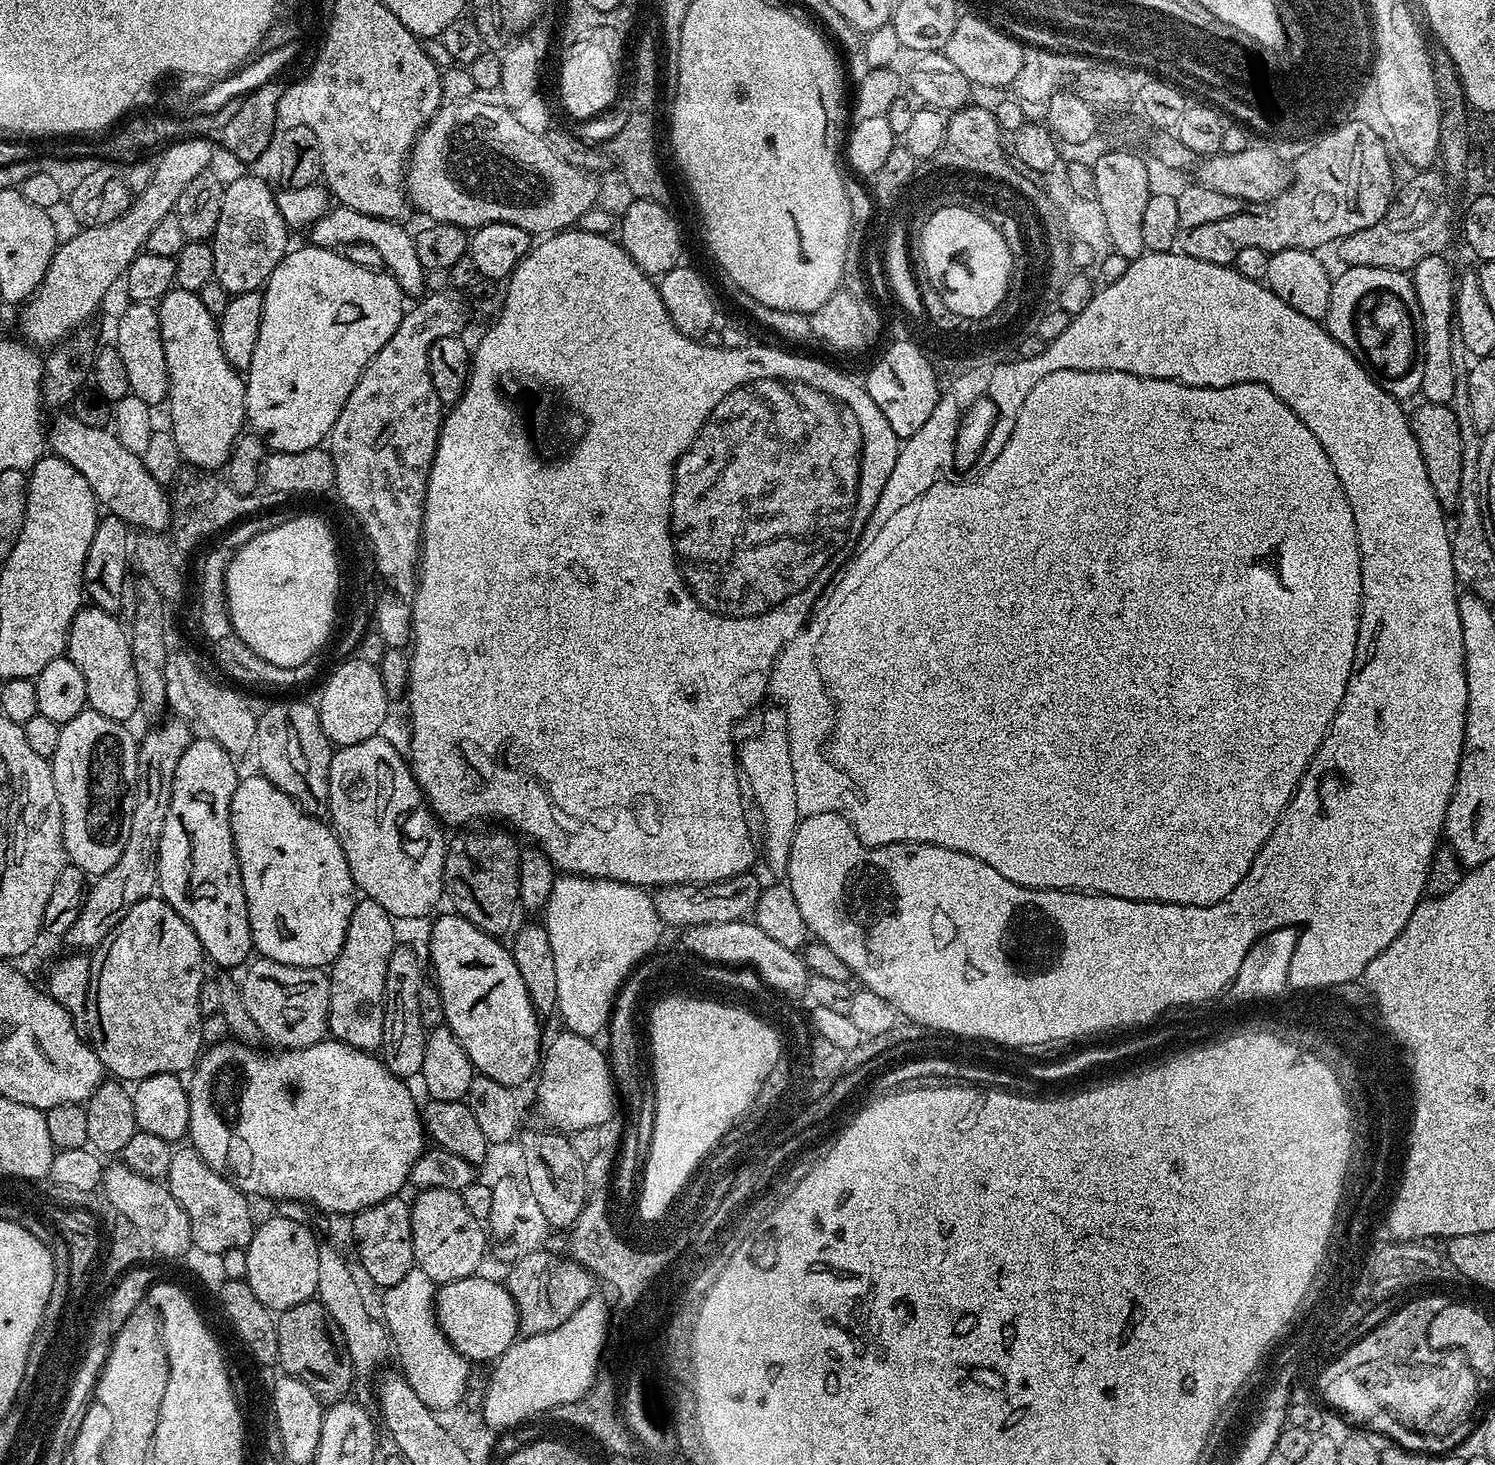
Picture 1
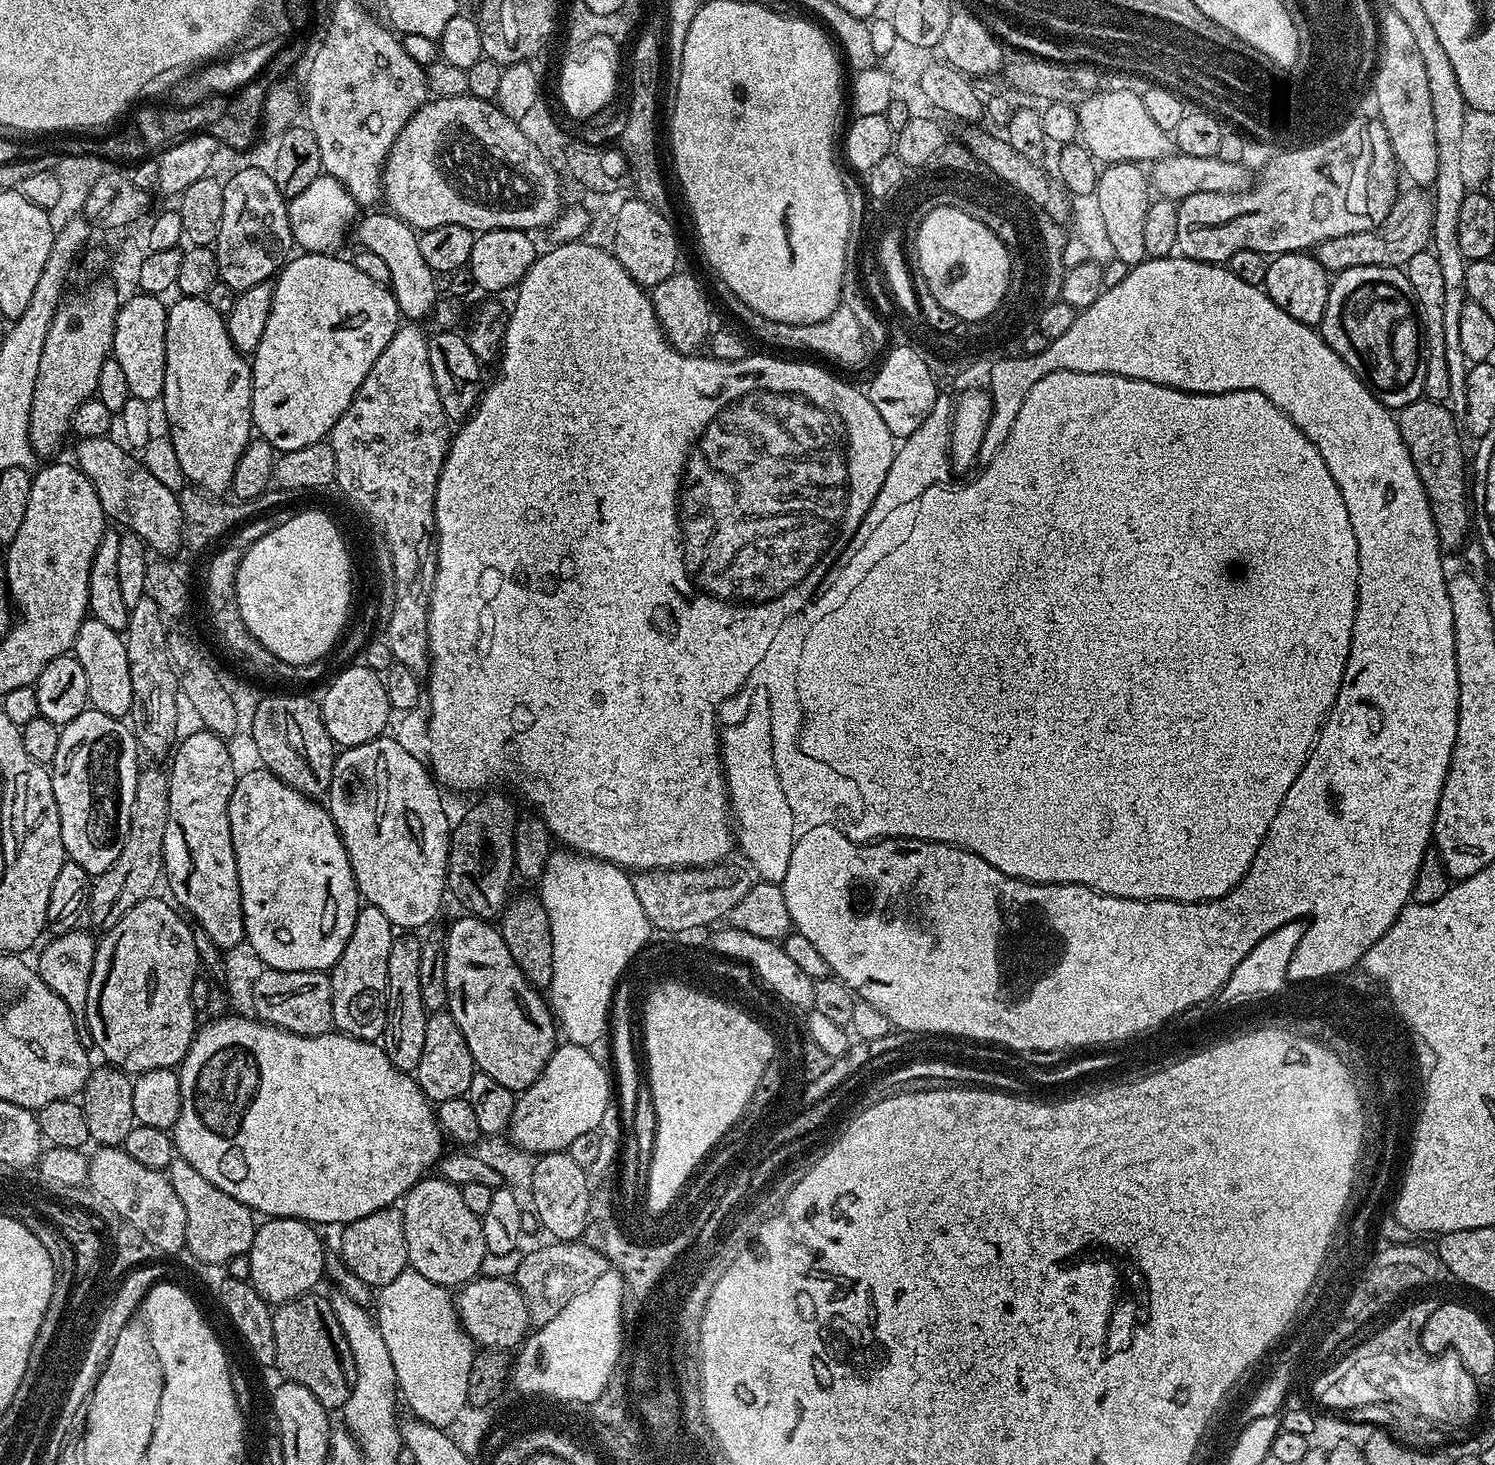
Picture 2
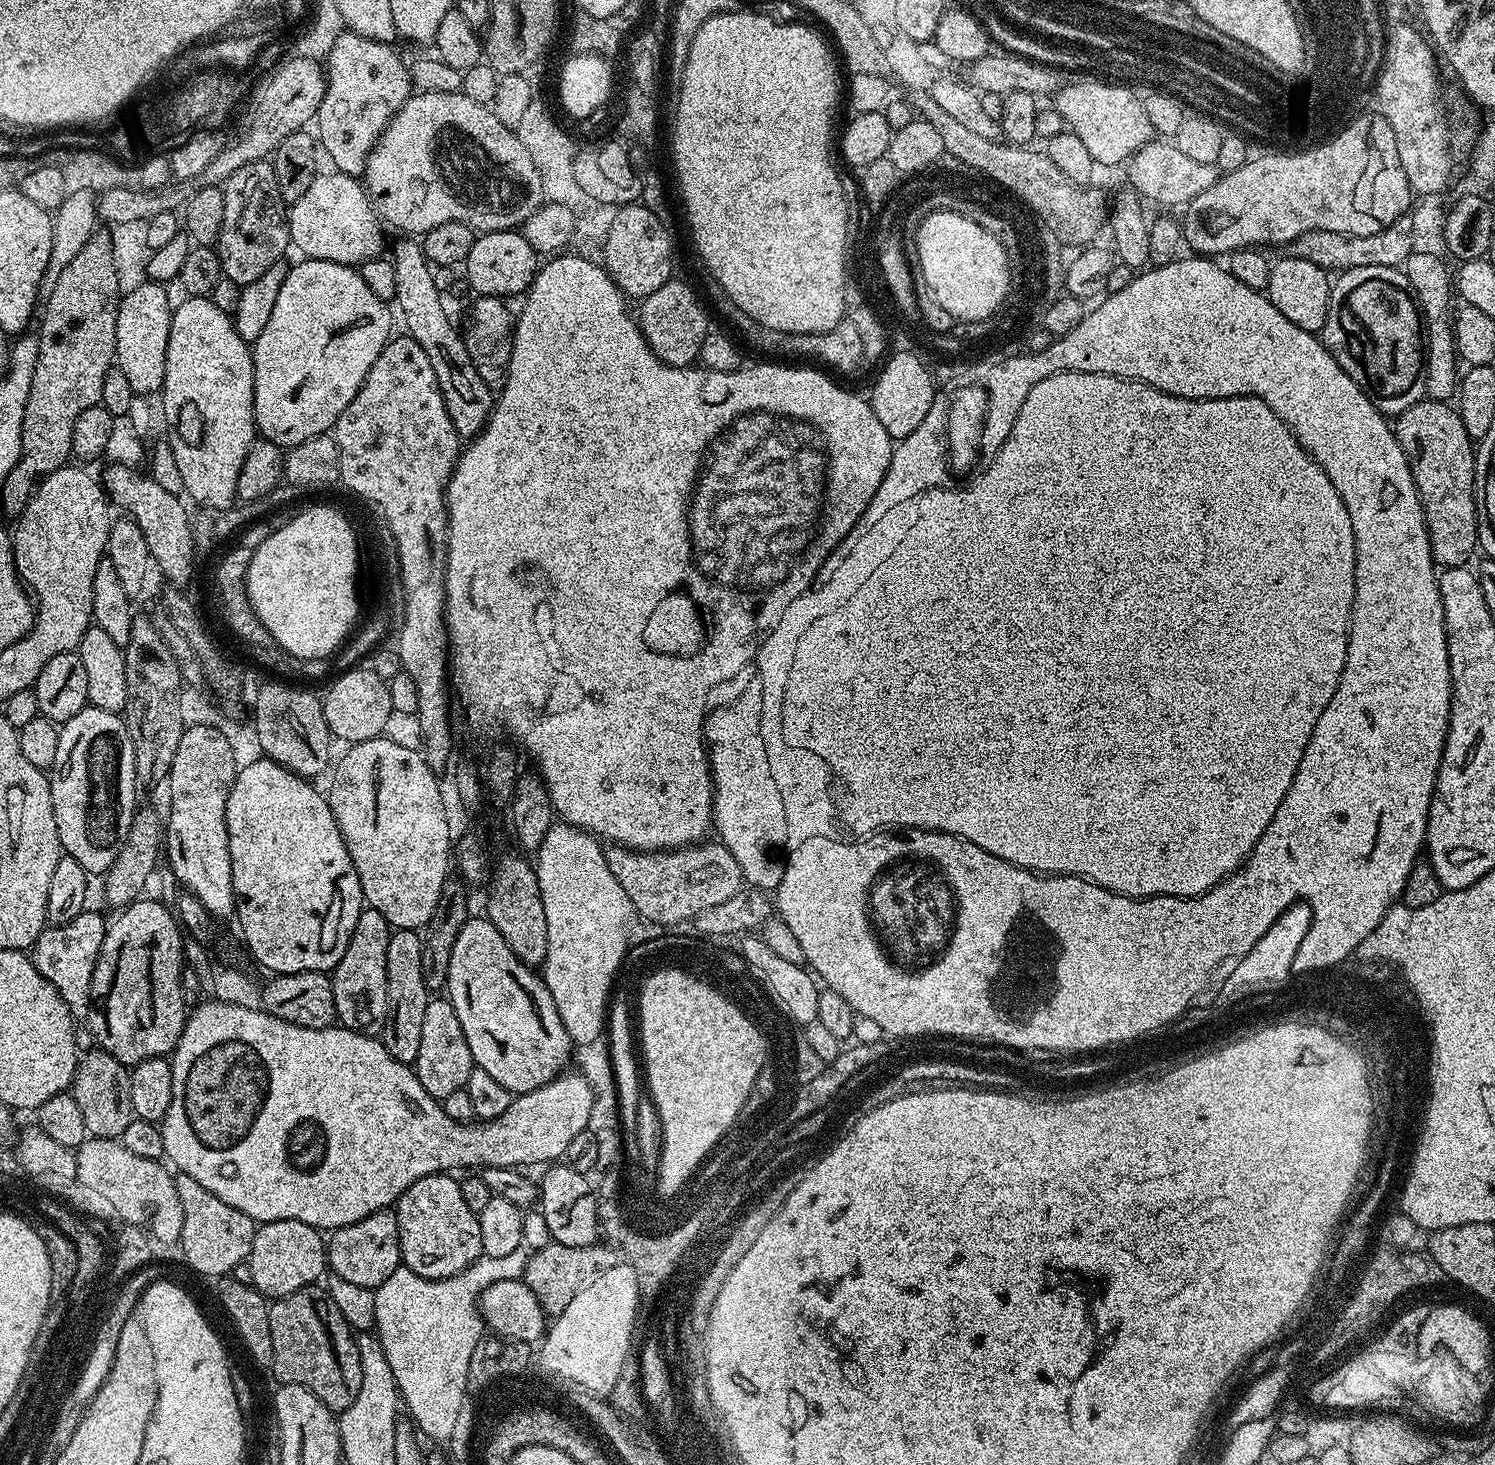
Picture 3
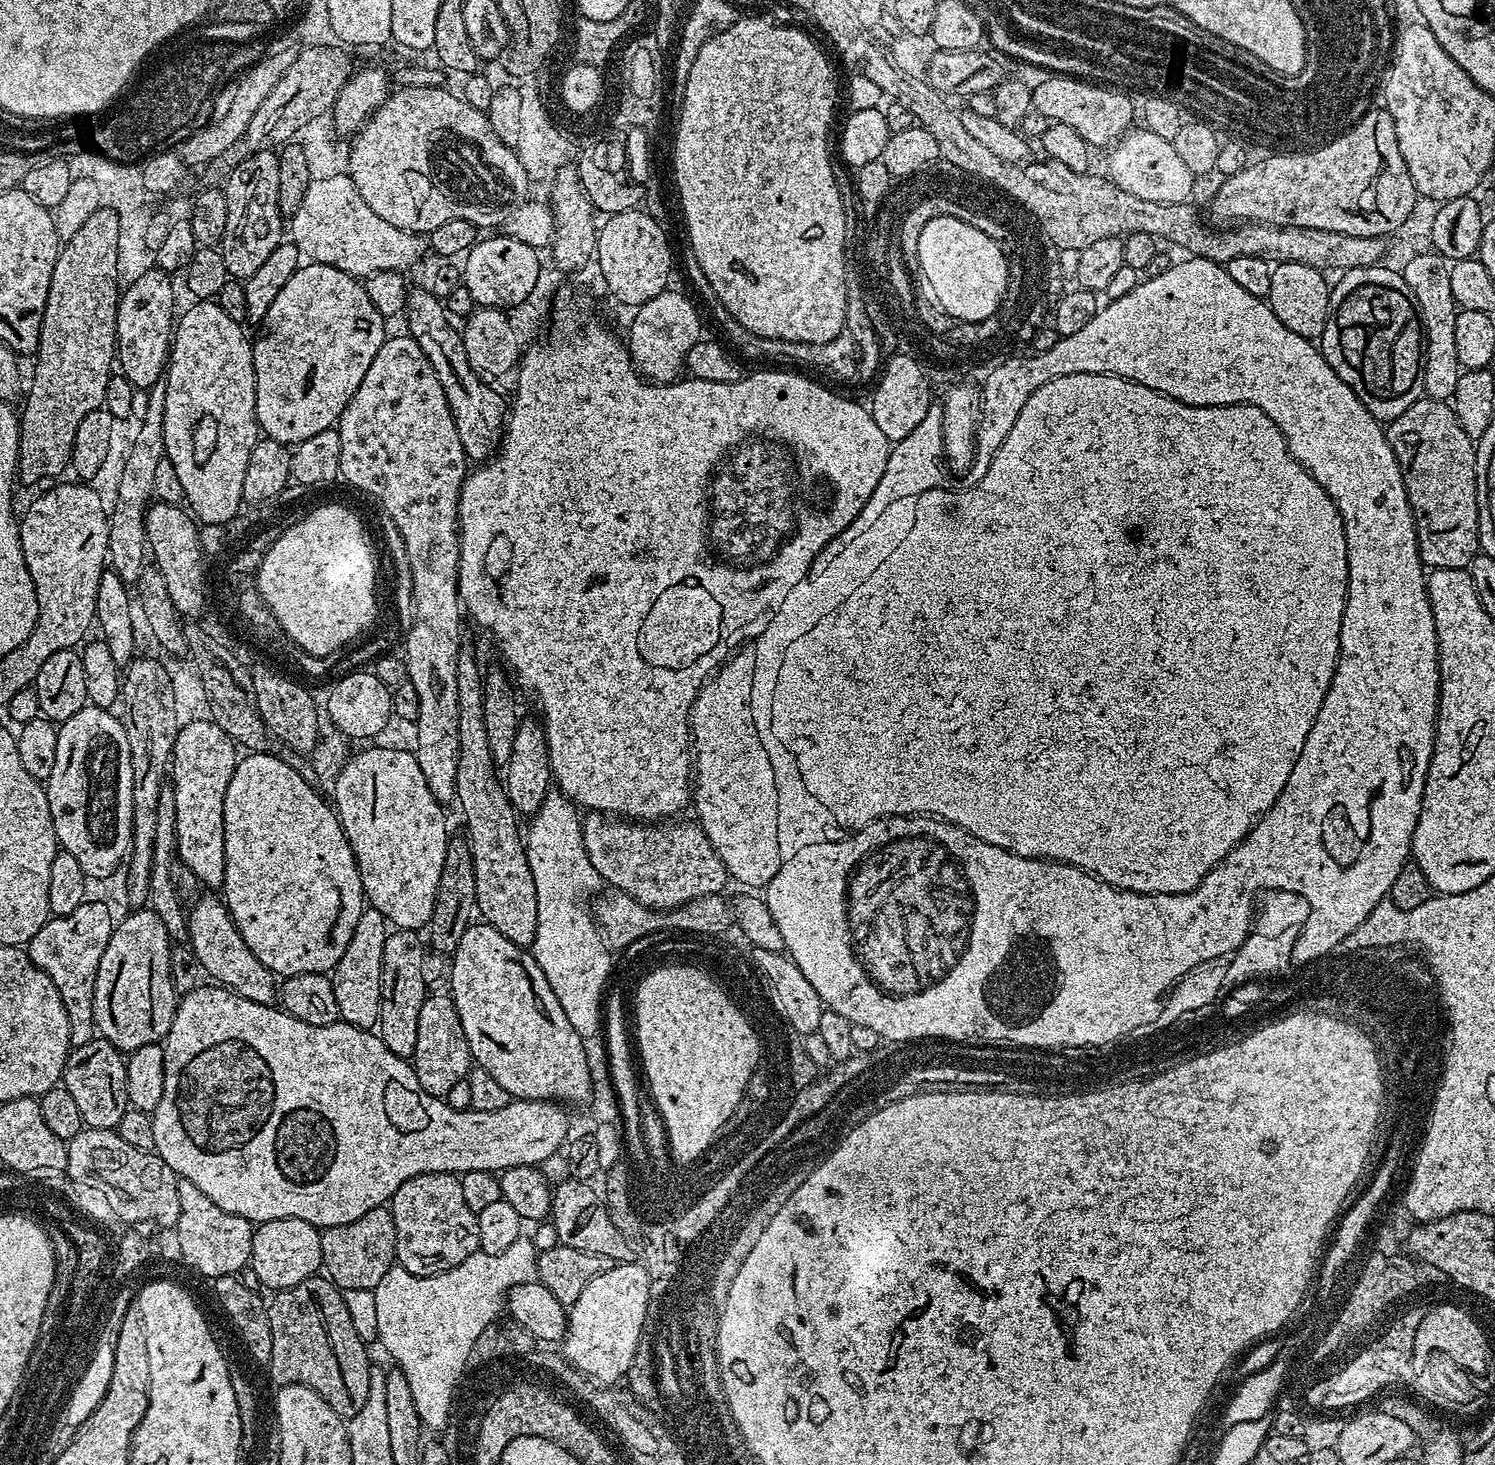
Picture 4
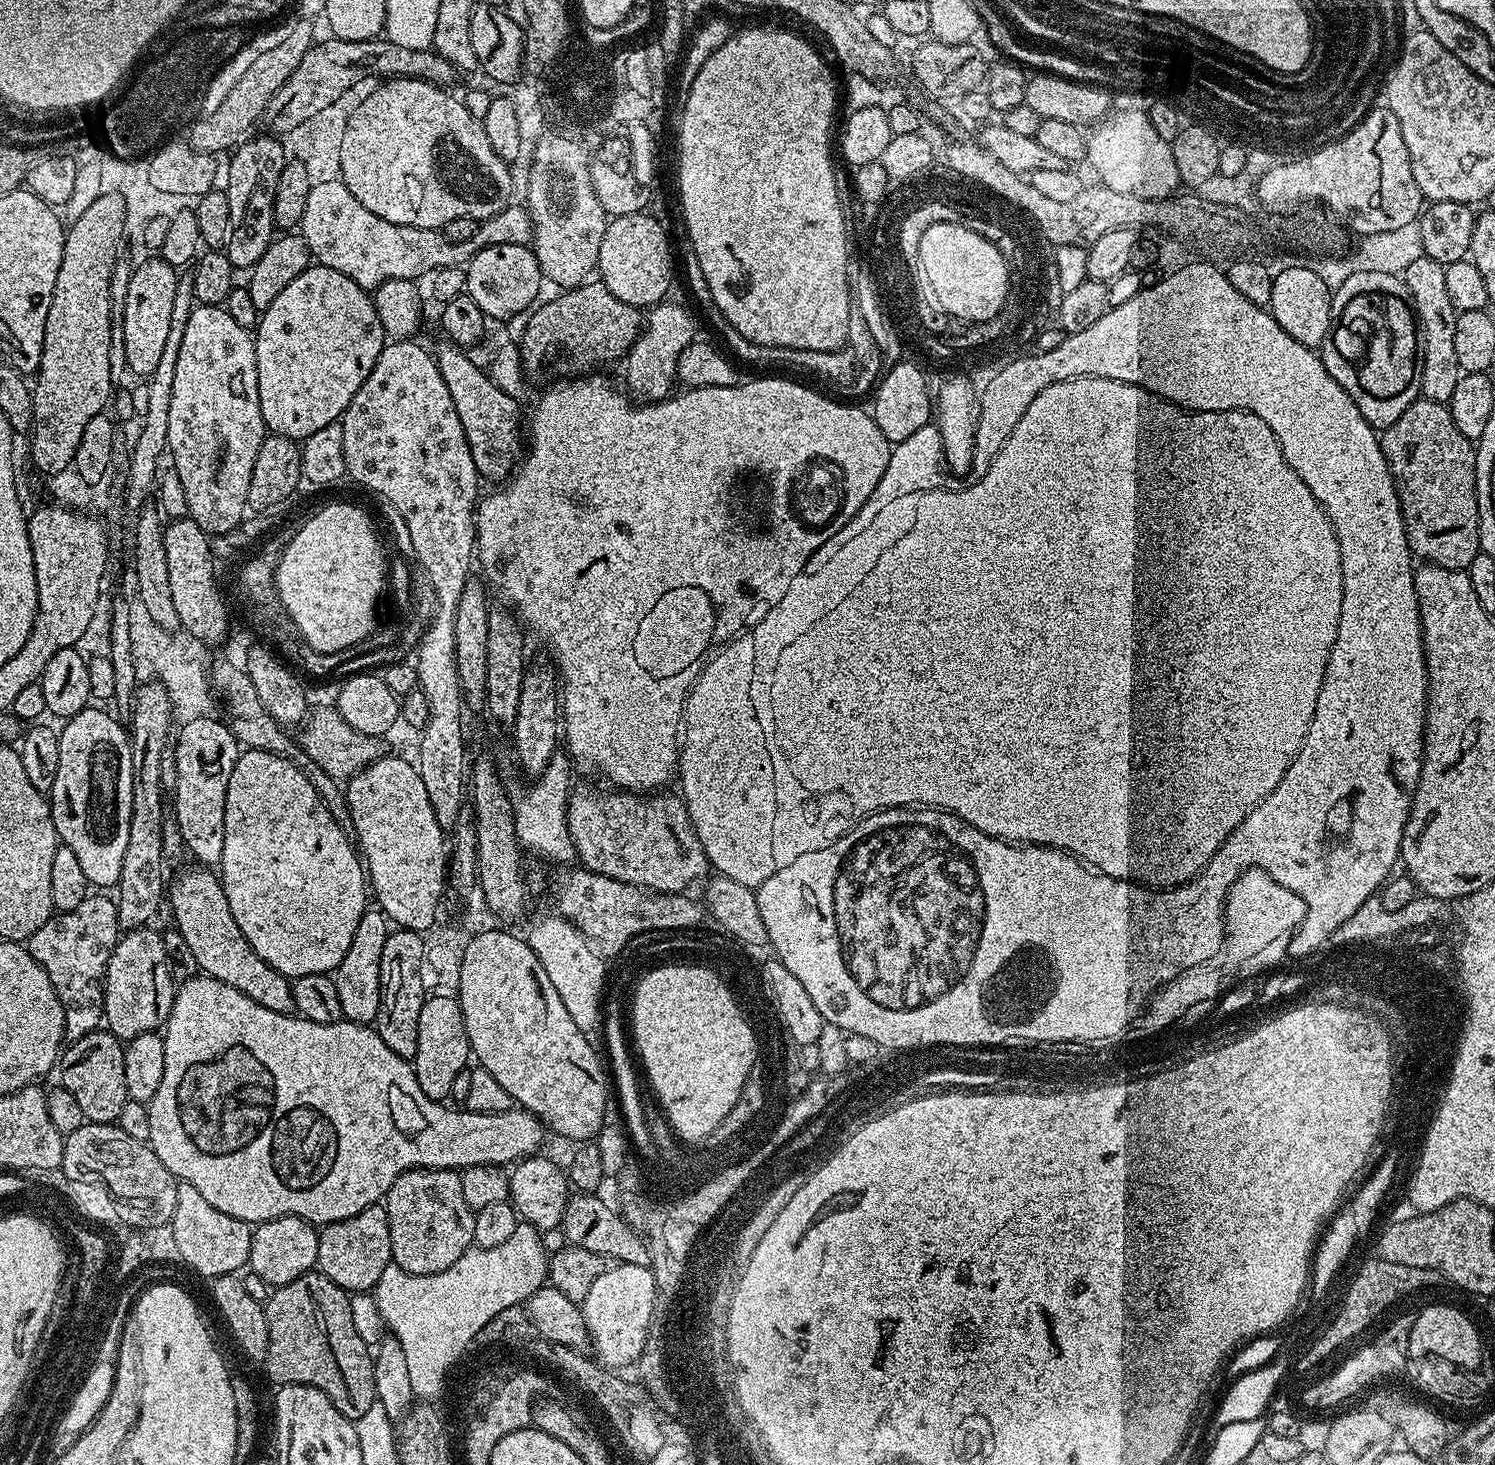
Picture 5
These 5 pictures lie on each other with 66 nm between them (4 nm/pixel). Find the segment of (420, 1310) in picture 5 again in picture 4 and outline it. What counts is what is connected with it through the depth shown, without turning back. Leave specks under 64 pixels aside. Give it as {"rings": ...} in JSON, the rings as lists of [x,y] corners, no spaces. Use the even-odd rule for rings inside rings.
{"rings":[[[521,1236],[501,1254],[476,1252],[442,1275],[416,1276],[395,1264],[373,1289],[377,1341],[406,1376],[419,1418],[429,1431],[449,1425],[472,1346],[503,1311],[508,1291],[537,1279],[537,1255],[531,1239]]]}

